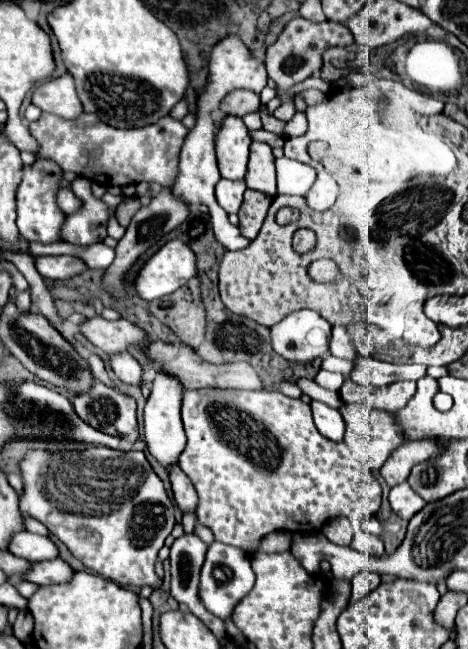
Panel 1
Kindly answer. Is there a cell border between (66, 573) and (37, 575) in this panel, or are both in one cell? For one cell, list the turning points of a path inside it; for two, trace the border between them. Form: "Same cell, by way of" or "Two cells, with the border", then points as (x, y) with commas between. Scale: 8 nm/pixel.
Same cell, by way of (51, 572)

